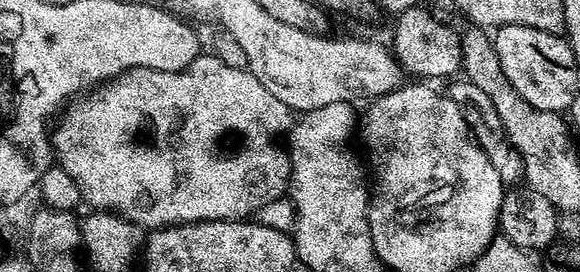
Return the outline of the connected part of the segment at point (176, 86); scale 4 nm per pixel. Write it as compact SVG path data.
M215 54L197 56L191 69L182 72L132 68L103 86L73 99L63 115L55 121L56 128L54 124L50 139L58 167L66 170L66 174L78 182L83 203L92 204L88 206L96 210L111 210L133 225L141 224L144 230L166 228L170 224L197 224L203 220L247 220L255 217L260 208L283 197L290 188L292 161L288 158L284 139L294 123L292 109L278 102L278 98L274 98L274 94L270 94L270 90L266 90L266 86L262 86L262 82L258 82L258 78L254 78L247 68L226 66L226 62L222 62Z

